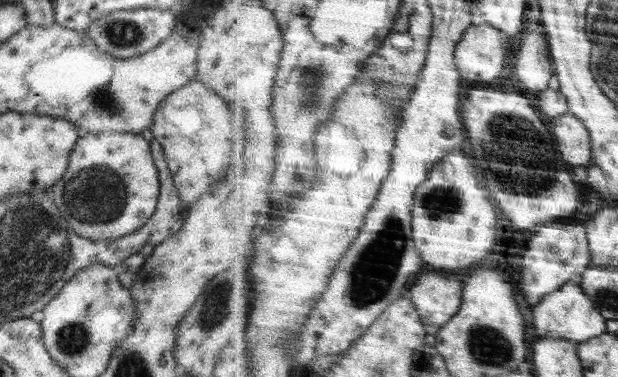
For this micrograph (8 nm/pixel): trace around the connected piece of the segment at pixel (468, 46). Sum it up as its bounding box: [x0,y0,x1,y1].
[457,20,506,88]

